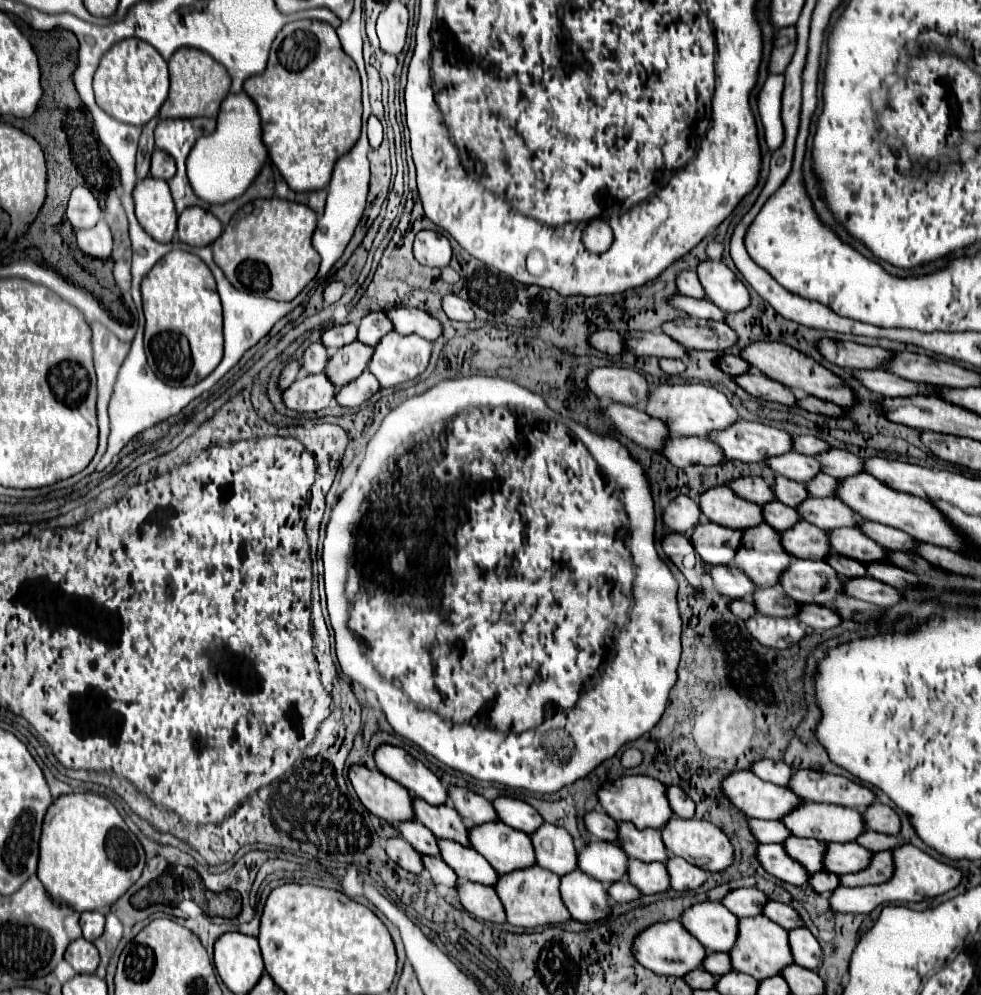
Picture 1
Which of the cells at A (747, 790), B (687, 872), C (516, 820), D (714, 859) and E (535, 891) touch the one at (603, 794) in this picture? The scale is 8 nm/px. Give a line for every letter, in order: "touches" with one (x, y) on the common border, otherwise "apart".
A: apart
B: apart
C: apart
D: touches (666, 821)
E: apart

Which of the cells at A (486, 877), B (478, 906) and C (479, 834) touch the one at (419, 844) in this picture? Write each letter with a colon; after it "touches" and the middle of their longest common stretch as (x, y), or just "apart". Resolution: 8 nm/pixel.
A: touches (438, 847)
B: apart
C: apart

